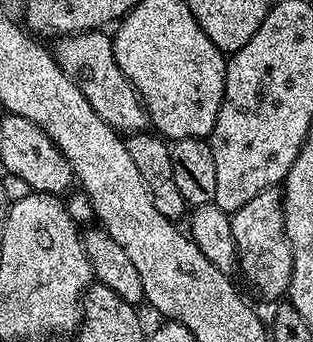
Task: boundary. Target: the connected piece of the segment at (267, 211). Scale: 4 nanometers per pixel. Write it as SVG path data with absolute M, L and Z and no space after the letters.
M277 187L265 188L252 202L244 202L230 217L232 238L238 251L237 271L266 300L281 301L289 293L292 278L292 250L284 230L282 193Z

